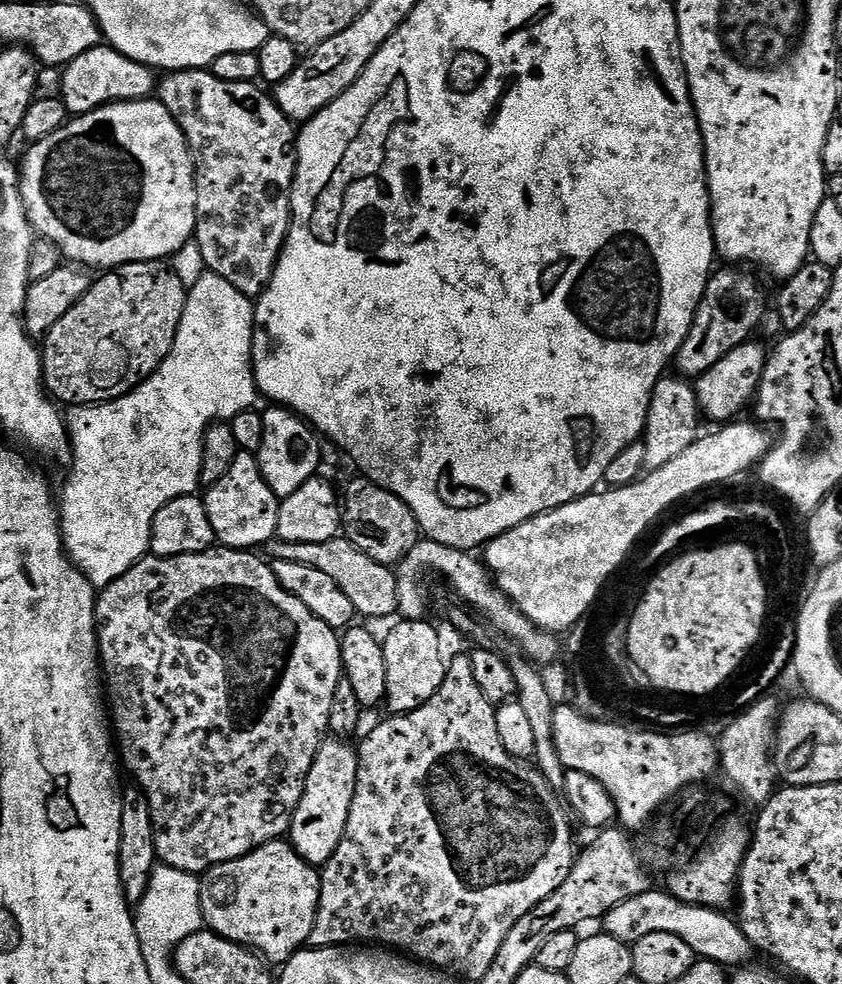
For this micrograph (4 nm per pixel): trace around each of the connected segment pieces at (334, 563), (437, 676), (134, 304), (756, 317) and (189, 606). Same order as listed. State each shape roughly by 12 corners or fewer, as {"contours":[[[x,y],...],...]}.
{"contours":[[[343,535],[326,542],[276,538],[272,560],[330,577],[357,617],[397,615],[397,573]],[[401,619],[382,640],[386,708],[413,712],[448,673],[435,626]],[[105,271],[42,341],[53,401],[132,392],[174,346],[186,284]],[[752,270],[708,277],[676,351],[681,377],[706,374],[764,320]],[[263,555],[99,589],[161,865],[281,839],[344,676]]]}

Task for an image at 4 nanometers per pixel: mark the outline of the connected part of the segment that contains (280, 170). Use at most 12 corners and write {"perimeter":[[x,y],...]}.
{"perimeter":[[159,81],[196,162],[194,248],[255,298],[292,221],[297,125],[256,82]]}

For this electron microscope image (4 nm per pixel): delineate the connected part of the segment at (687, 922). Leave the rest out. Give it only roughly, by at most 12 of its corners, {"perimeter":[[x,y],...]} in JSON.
{"perimeter":[[649,890],[603,931],[629,946],[678,934],[701,960],[744,966],[752,943],[727,911]]}

